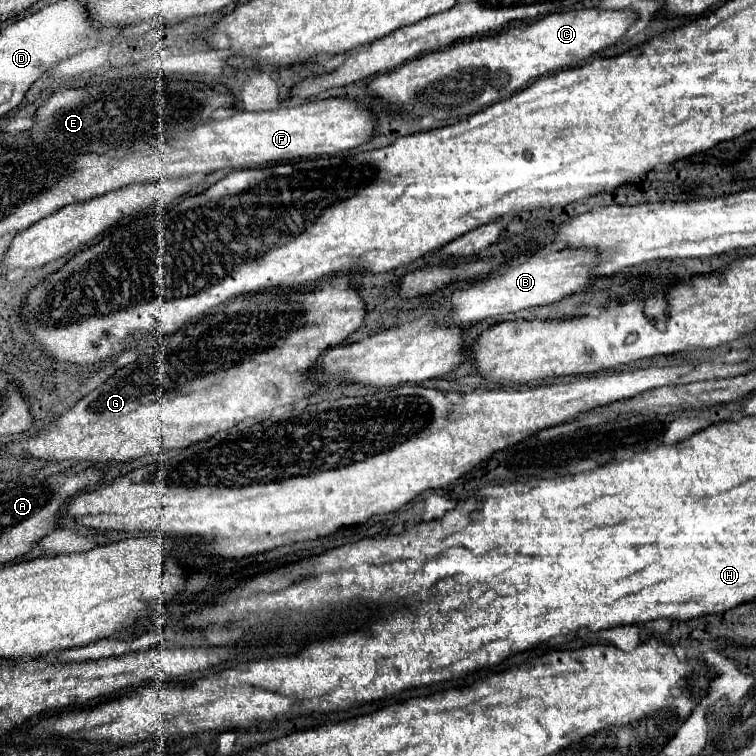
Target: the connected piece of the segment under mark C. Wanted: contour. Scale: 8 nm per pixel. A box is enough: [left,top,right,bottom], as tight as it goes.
[364,8,638,122]

